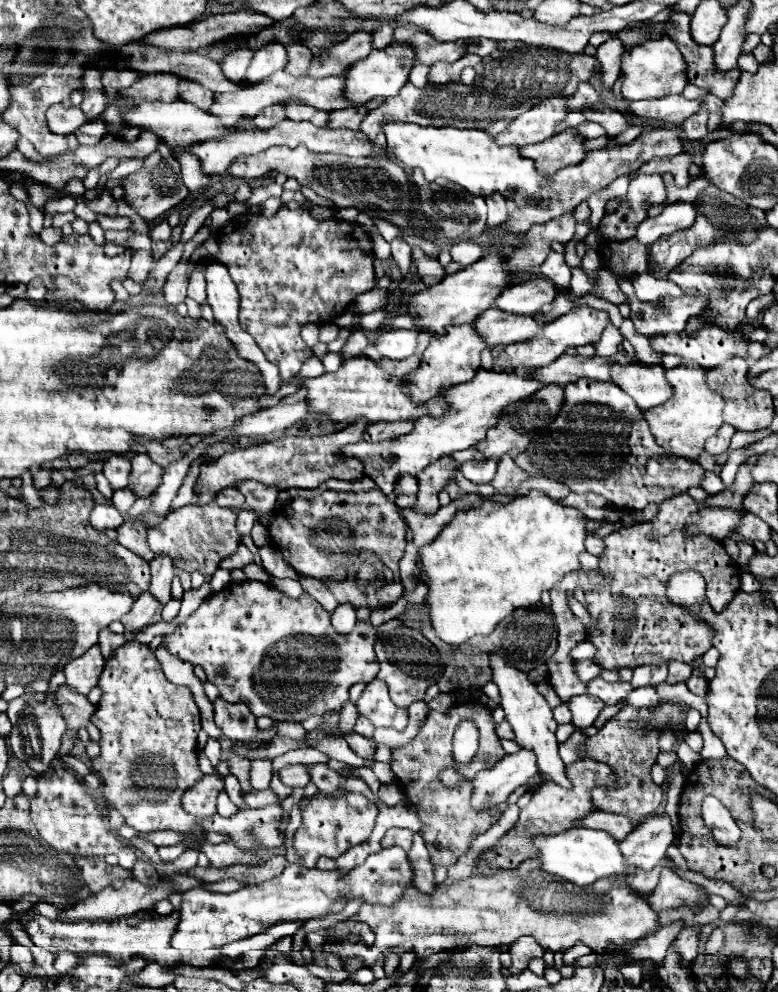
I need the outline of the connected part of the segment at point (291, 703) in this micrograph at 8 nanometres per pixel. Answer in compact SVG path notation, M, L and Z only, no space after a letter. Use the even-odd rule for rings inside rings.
M242 581L228 583L222 591L214 593L214 597L204 599L172 635L164 637L164 645L172 655L178 655L194 667L202 667L224 701L242 701L256 717L266 715L272 721L304 721L308 715L324 715L328 709L340 709L348 701L348 689L354 683L368 683L378 675L374 655L376 639L378 629L370 623L356 625L348 635L336 633L328 621L328 611L308 593L292 599L268 583Z

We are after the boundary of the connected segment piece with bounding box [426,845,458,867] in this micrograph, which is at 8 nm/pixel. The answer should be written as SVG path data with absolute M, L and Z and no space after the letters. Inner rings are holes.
M426 845L426 848L429 852L431 862L434 866L440 865L449 867L453 865L458 859L457 854L451 850L444 850L444 854L441 854L441 852L433 846Z

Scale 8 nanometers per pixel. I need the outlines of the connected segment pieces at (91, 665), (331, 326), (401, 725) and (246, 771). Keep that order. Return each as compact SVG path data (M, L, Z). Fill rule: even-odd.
M100 645L96 647L90 647L84 655L72 659L66 667L64 667L64 673L66 673L66 683L82 693L82 695L88 695L92 687L96 687L96 681L100 677L100 671L104 669L104 657L100 653Z
M327 323L321 327L319 340L323 343L329 344L338 337L338 334L339 328L334 323Z
M380 679L366 685L356 707L358 713L368 717L376 727L394 727L396 731L404 731L408 725L408 709L400 709L392 703L388 687Z
M228 757L226 759L230 773L240 781L242 785L242 793L250 791L250 759L242 759L242 757Z

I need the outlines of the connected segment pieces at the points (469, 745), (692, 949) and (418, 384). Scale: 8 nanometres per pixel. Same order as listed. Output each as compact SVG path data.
M462 721L454 733L454 747L452 747L452 759L456 763L470 763L478 749L478 731L474 723Z
M684 929L672 941L672 947L678 951L684 967L688 967L692 963L692 959L698 955L698 937L700 937L700 929Z
M472 325L448 327L448 331L444 335L432 337L428 349L422 355L420 367L412 375L406 377L408 393L414 397L416 403L422 403L442 389L470 381L476 375L476 371L480 369L480 355L486 347L488 345L484 343L484 339L480 339L480 335L476 335L476 329Z

